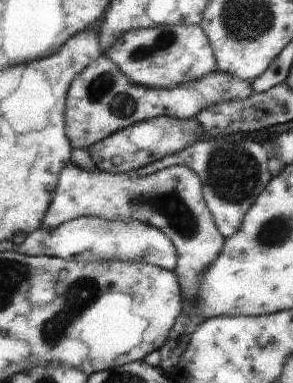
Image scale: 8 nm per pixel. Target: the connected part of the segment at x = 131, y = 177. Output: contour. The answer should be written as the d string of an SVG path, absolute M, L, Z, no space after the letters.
M70 162L61 170L52 195L43 220L44 228L58 228L62 223L78 217L93 216L105 221L137 220L162 231L177 252L174 273L184 297L184 310L190 308L199 314L195 303L199 276L216 260L224 248L225 239L205 205L201 182L191 170L183 166L171 166L150 176L138 176L134 172L114 174L98 169L87 171Z

